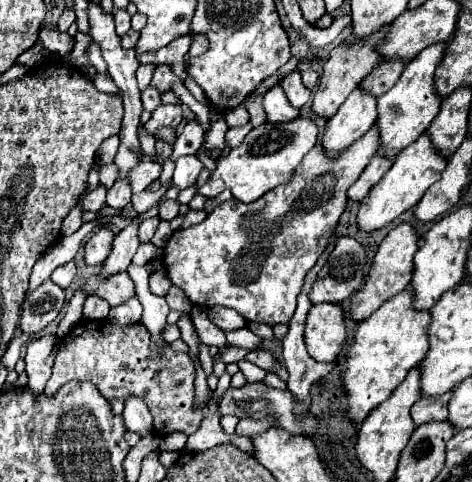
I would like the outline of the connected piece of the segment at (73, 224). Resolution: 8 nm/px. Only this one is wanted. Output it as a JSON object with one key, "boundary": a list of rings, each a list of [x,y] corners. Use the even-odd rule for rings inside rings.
{"boundary":[[[76,205],[62,221],[62,235],[76,233],[80,229],[80,225],[82,225],[82,209],[80,209],[80,205]]]}

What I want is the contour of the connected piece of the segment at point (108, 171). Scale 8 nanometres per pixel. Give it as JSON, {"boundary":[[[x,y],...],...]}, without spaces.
{"boundary":[[[110,163],[110,165],[102,165],[102,167],[100,167],[100,185],[104,185],[106,189],[110,189],[110,187],[114,185],[116,177],[120,177],[120,171],[116,169],[114,163]]]}

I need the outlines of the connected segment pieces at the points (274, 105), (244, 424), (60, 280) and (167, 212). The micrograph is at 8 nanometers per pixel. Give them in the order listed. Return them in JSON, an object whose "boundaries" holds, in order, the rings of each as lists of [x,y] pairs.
{"boundaries":[[[[274,85],[266,95],[264,95],[264,111],[266,111],[266,121],[268,123],[288,123],[298,117],[298,111],[288,105],[288,99],[282,91],[280,85]]],[[[268,417],[268,419],[262,419],[262,421],[252,421],[252,419],[242,419],[236,427],[236,435],[244,435],[244,437],[256,437],[256,435],[262,435],[264,431],[276,427],[276,419],[274,417]]],[[[70,261],[70,263],[66,263],[66,265],[58,267],[58,269],[54,269],[54,273],[52,273],[50,279],[52,279],[58,287],[66,289],[66,287],[72,283],[74,275],[76,275],[76,265],[74,265],[74,261]]],[[[166,201],[166,203],[160,207],[160,213],[158,213],[158,217],[164,219],[164,221],[172,221],[176,215],[178,215],[178,205],[176,205],[176,201]]]]}

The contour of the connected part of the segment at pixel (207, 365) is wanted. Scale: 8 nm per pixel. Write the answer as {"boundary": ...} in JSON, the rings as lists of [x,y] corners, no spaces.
{"boundary":[[[200,342],[200,363],[207,376],[213,372],[213,357],[210,355],[209,346]]]}

